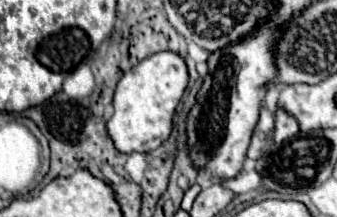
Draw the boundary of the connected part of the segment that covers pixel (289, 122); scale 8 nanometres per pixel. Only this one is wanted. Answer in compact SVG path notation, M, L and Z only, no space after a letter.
M278 107L274 117L276 117L276 131L274 131L274 141L276 143L280 143L284 139L290 139L298 133L298 121L290 113L286 113L284 109Z

